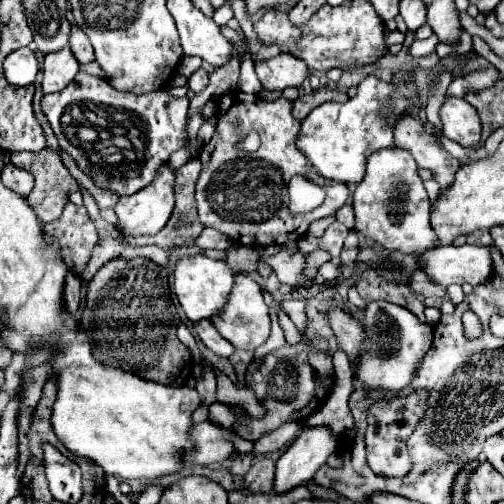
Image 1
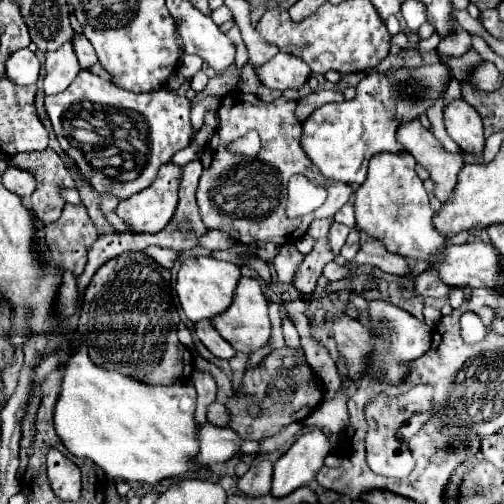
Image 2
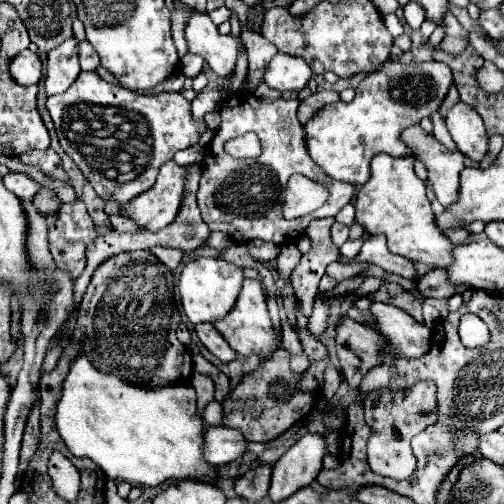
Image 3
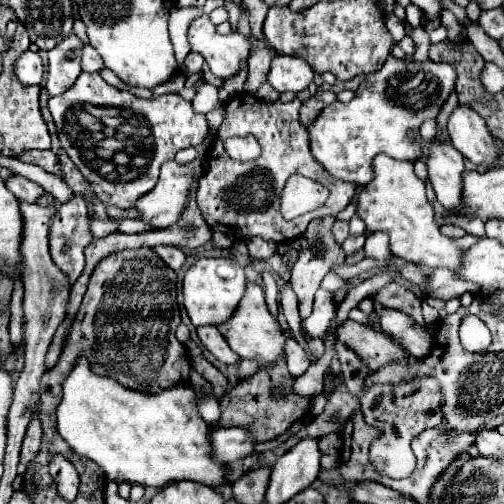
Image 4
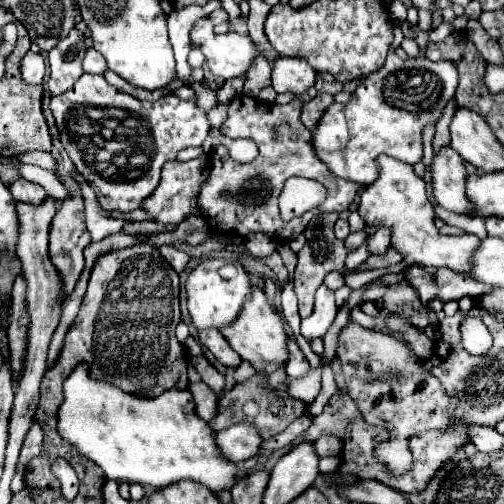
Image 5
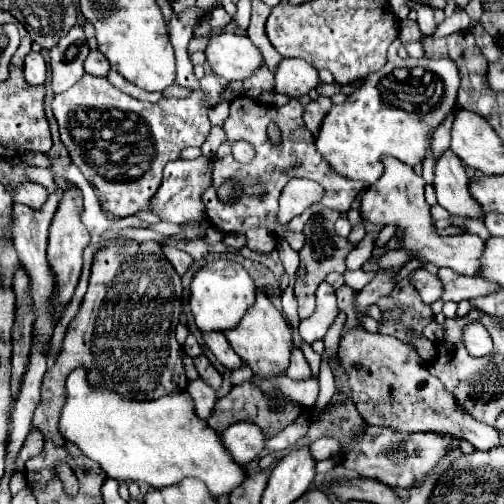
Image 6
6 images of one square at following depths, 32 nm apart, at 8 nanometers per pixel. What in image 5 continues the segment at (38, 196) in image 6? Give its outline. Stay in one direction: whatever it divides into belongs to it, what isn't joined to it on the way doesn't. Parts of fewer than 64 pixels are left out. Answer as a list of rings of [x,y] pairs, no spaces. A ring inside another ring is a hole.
[[[16,180],[10,186],[10,192],[16,202],[26,202],[26,204],[34,204],[34,206],[40,206],[48,196],[40,184],[34,184],[28,180]]]

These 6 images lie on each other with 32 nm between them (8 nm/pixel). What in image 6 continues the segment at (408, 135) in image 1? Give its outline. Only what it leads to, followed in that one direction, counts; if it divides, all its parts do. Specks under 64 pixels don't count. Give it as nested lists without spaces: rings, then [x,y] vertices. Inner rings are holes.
[[[452,150],[444,152],[444,156],[436,162],[436,178],[434,178],[438,204],[446,208],[452,216],[482,220],[484,212],[480,204],[472,200],[468,192],[468,182],[470,178],[464,172],[462,160],[458,160]]]

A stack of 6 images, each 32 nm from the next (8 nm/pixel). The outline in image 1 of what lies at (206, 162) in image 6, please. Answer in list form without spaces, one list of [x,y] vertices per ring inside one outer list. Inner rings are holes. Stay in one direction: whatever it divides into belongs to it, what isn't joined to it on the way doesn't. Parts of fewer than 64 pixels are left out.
[[[168,164],[160,166],[158,176],[154,178],[154,182],[150,186],[146,186],[144,190],[132,194],[132,196],[124,196],[118,200],[114,212],[120,220],[120,232],[122,234],[130,234],[130,236],[140,236],[140,234],[158,234],[174,208],[174,182],[176,182],[176,170],[172,170]]]

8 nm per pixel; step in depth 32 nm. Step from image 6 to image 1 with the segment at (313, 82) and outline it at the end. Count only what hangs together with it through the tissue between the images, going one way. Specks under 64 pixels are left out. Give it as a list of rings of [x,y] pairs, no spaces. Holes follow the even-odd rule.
[[[278,54],[266,62],[256,64],[256,74],[262,86],[268,90],[300,88],[308,76],[308,66],[292,54]]]

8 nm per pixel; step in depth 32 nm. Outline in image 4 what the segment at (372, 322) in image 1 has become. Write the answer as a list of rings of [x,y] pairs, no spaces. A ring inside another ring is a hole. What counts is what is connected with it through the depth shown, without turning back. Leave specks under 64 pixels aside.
[[[374,304],[374,308],[382,320],[384,334],[400,342],[410,356],[424,358],[428,356],[428,352],[432,352],[432,336],[426,328],[414,324],[412,318],[402,314],[400,310],[388,310],[382,304]]]

